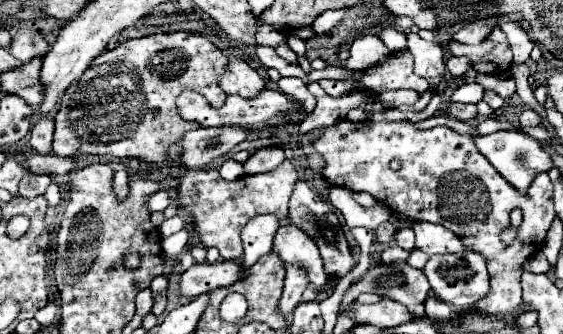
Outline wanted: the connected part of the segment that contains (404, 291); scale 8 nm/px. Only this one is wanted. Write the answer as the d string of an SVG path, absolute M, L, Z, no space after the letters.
M393 262L389 266L373 266L367 274L353 282L347 294L343 296L343 304L351 304L357 300L359 292L377 292L391 300L397 300L417 316L417 308L423 308L423 302L429 294L429 282L423 270L415 270L405 262Z

